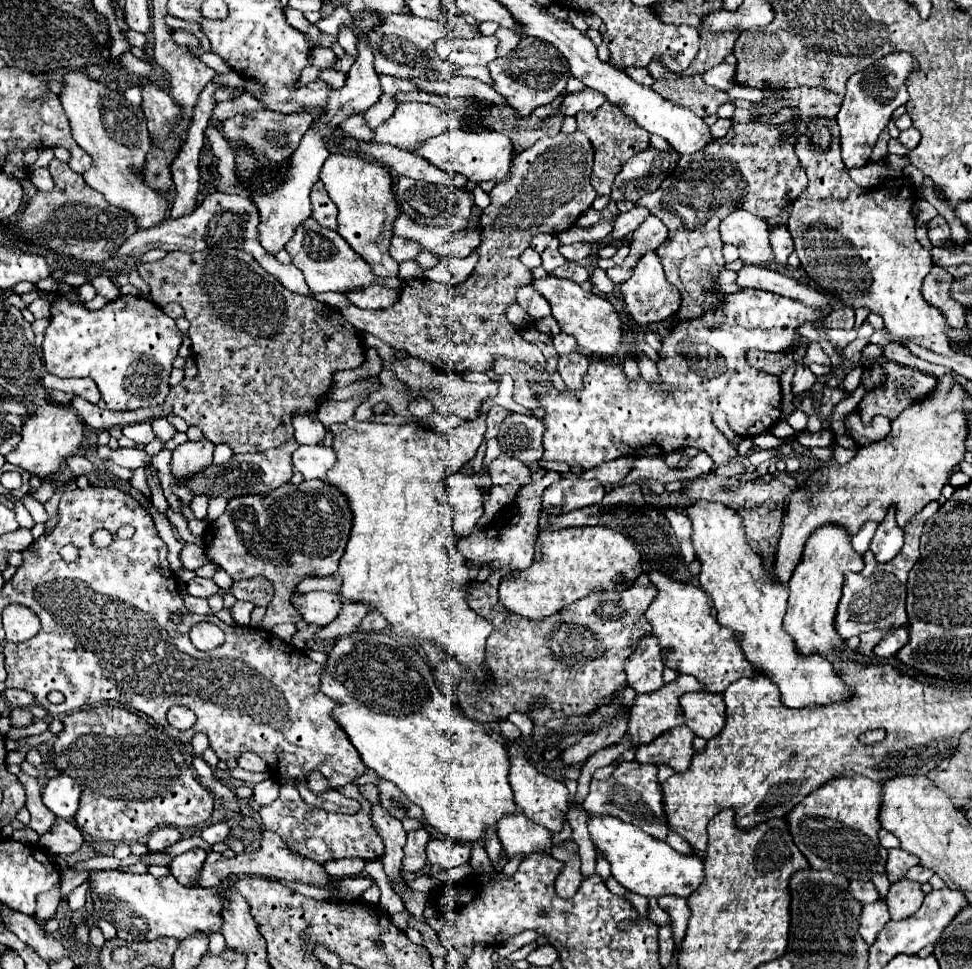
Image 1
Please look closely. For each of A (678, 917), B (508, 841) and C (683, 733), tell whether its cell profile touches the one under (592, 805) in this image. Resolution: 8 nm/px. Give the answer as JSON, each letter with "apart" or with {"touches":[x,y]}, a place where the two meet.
{"A":"apart","B":"apart","C":{"touches":[645,763]}}

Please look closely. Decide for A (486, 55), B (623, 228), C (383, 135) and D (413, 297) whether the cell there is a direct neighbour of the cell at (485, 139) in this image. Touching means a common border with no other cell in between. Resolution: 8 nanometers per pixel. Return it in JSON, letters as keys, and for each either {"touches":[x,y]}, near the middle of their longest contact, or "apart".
{"A":"apart","B":"apart","C":{"touches":[431,137]},"D":{"touches":[508,171]}}

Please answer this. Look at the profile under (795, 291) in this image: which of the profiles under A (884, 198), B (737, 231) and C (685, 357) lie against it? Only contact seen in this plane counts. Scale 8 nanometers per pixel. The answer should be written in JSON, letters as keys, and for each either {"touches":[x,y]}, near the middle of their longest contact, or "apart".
{"A":{"touches":[820,289]},"B":{"touches":[757,264]},"C":{"touches":[783,295]}}

